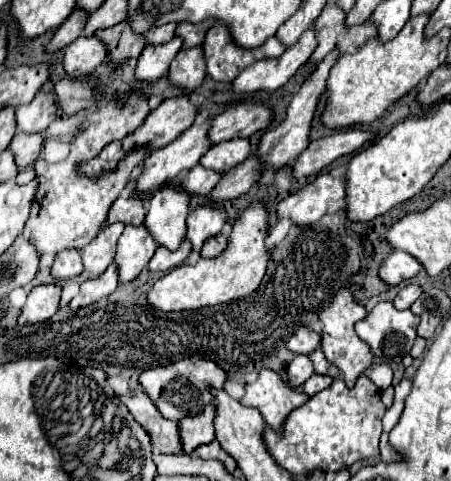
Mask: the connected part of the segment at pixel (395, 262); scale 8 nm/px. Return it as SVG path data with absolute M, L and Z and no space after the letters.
M393 251L383 261L383 265L379 269L379 277L383 277L383 281L389 285L399 285L401 281L413 279L421 269L423 269L423 265L419 261L415 261L415 257L411 257L409 253Z

